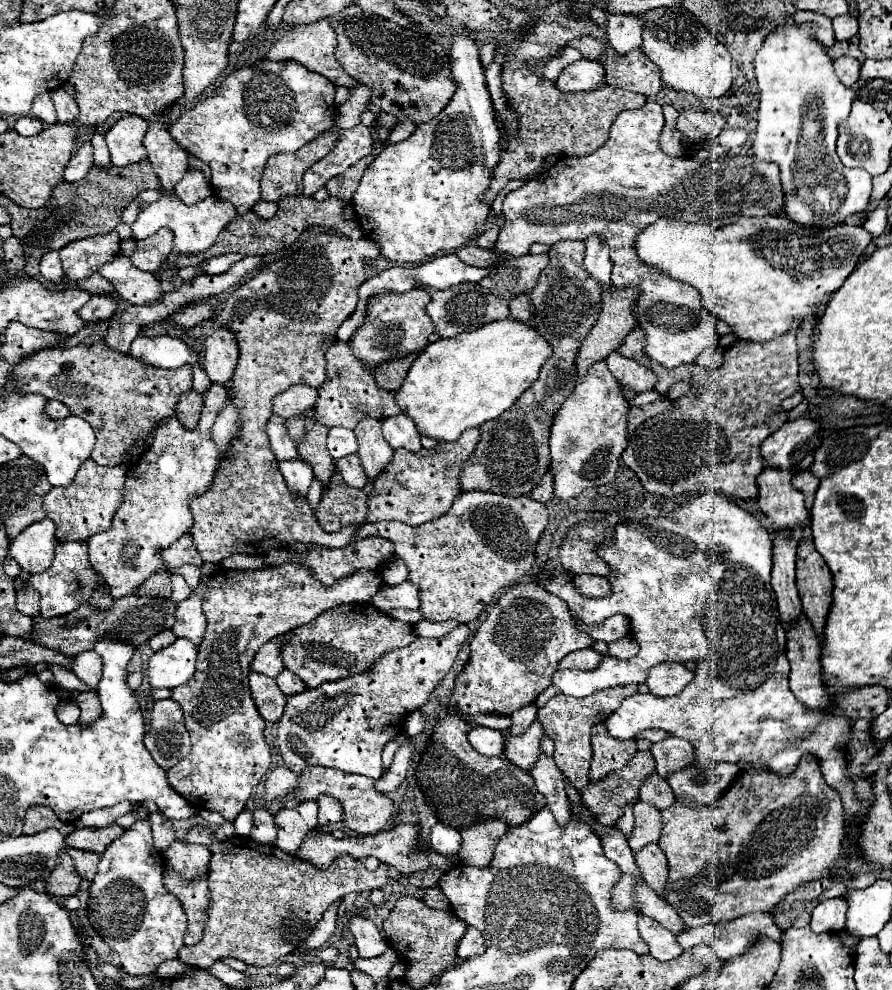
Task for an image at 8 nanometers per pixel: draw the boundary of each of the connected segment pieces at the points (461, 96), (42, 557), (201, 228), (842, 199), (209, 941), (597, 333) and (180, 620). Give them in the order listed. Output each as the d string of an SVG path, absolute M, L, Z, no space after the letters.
M456 36L452 42L452 76L458 82L452 102L432 120L420 124L416 132L398 144L388 144L374 162L364 170L352 204L360 220L364 236L382 246L382 256L394 262L428 262L442 250L450 252L472 242L490 218L490 206L482 202L482 194L490 188L492 172L500 164L502 130L496 110L486 88L484 68L480 64L478 46L470 36Z
M44 518L36 524L30 524L10 542L10 556L30 574L44 572L54 556L56 546L56 524L50 518Z
M164 186L156 188L160 192L160 198L146 206L136 222L132 224L132 232L137 240L147 238L157 232L157 228L166 227L174 232L174 246L172 246L172 260L178 260L180 256L190 256L190 254L200 254L206 252L218 238L218 234L224 230L224 226L236 218L236 208L228 204L228 200L222 200L218 196L208 198L187 206L180 202L174 190L166 190Z
M790 24L768 34L764 46L756 54L754 66L760 86L760 106L752 154L758 160L770 160L780 166L786 218L794 224L810 228L834 228L844 224L848 216L854 216L868 206L872 186L872 178L868 172L864 172L864 168L848 168L840 164L840 158L836 156L838 126L840 120L850 114L850 104L856 98L854 90L836 80L832 60L824 52L824 46L814 40L810 26Z
M192 828L192 830L188 832L188 836L186 836L186 842L192 842L192 844L206 844L206 846L212 850L210 872L208 872L210 896L212 896L212 900L210 900L210 908L208 908L208 926L206 926L204 938L202 938L196 946L182 946L182 950L180 950L180 960L182 960L184 964L192 964L192 966L196 966L196 968L210 968L216 960L226 958L226 956L230 956L230 958L238 958L238 960L244 960L244 962L250 964L250 966L268 966L268 964L272 964L272 962L284 958L286 954L294 952L296 948L300 948L300 946L304 944L304 940L312 934L314 924L322 920L324 910L326 910L332 902L336 902L338 898L344 898L344 896L350 894L350 892L361 893L364 891L382 890L382 888L388 884L388 866L383 863L379 865L377 870L370 871L364 868L364 864L362 864L361 860L340 858L340 860L334 860L334 864L332 864L330 868L326 868L326 870L316 870L316 868L314 868L314 866L309 862L300 860L294 855L289 855L280 850L280 848L276 848L276 846L262 846L262 844L256 844L254 840L250 840L250 838L246 838L246 836L232 836L232 838L226 840L226 842L216 842L216 840L214 840L214 834L210 834L210 830L206 830L206 828Z
M612 288L612 290L602 294L602 310L600 310L598 322L590 330L590 334L582 340L582 346L576 354L574 364L576 364L576 376L578 378L584 376L596 360L604 360L608 354L612 354L618 348L618 344L622 344L624 336L636 326L636 320L632 316L632 300L634 300L632 288Z
M204 562L201 566L201 578L199 585L195 589L192 598L184 600L178 604L174 616L176 616L176 624L172 626L172 632L178 638L188 638L194 644L200 644L204 630L206 630L206 616L202 612L202 600L206 591L206 578L212 576L218 569L217 565Z

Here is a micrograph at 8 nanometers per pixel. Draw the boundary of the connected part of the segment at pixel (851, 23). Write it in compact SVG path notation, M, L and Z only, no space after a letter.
M844 14L844 16L836 16L832 22L834 22L836 40L850 40L856 36L856 18Z

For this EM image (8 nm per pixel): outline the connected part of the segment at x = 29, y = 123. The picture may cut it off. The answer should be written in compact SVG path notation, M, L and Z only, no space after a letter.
M24 116L24 118L18 118L18 120L16 120L14 130L16 130L18 134L24 134L24 136L34 136L34 134L38 134L38 132L44 130L44 124L42 124L38 118Z

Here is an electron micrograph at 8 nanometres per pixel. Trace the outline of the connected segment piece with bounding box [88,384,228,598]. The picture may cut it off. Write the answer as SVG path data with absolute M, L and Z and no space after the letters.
M212 384L204 394L202 418L194 430L186 430L174 416L168 418L156 428L152 446L130 464L124 482L124 498L114 514L110 530L94 534L88 540L90 564L106 578L112 598L134 594L140 584L158 570L174 572L162 560L160 552L192 528L188 498L202 496L212 486L218 452L208 432L226 398L226 386Z

